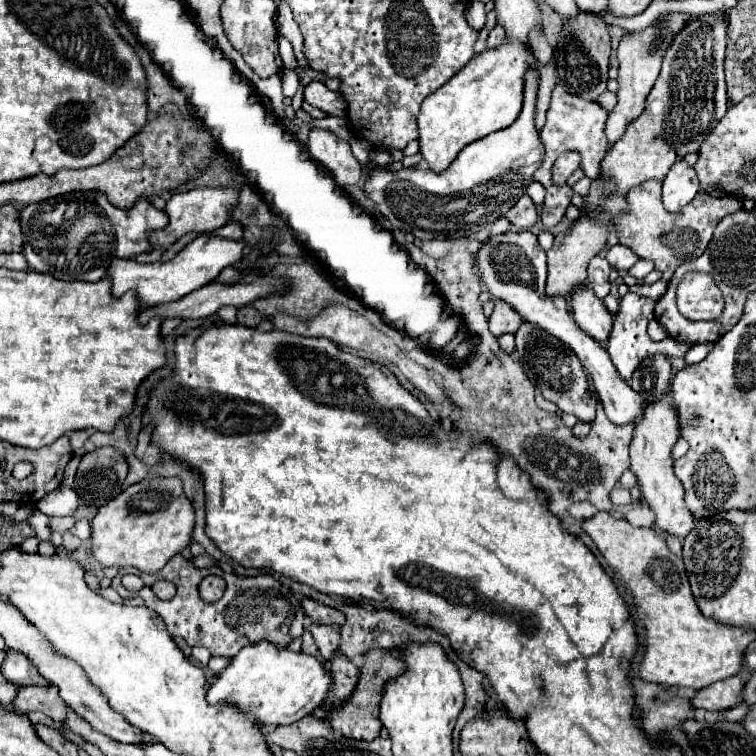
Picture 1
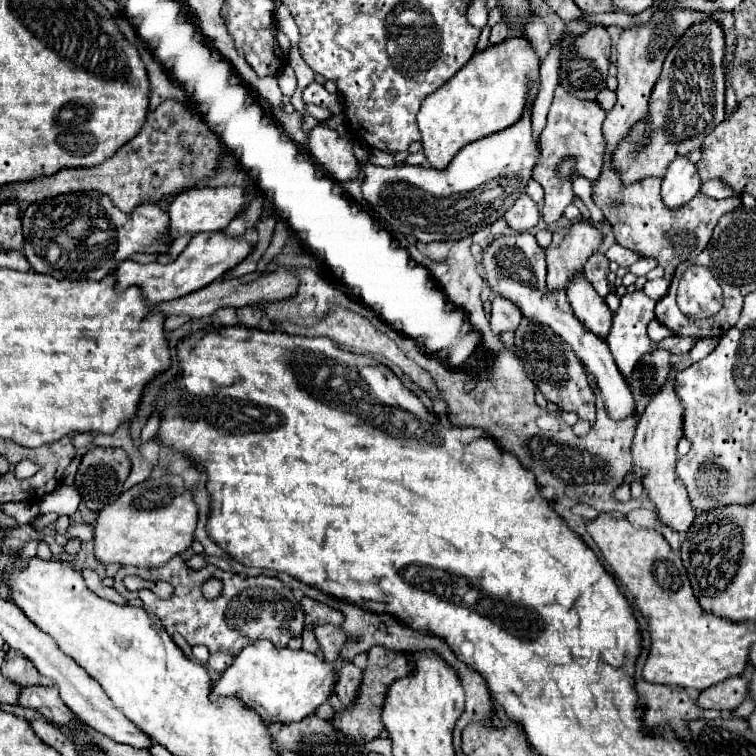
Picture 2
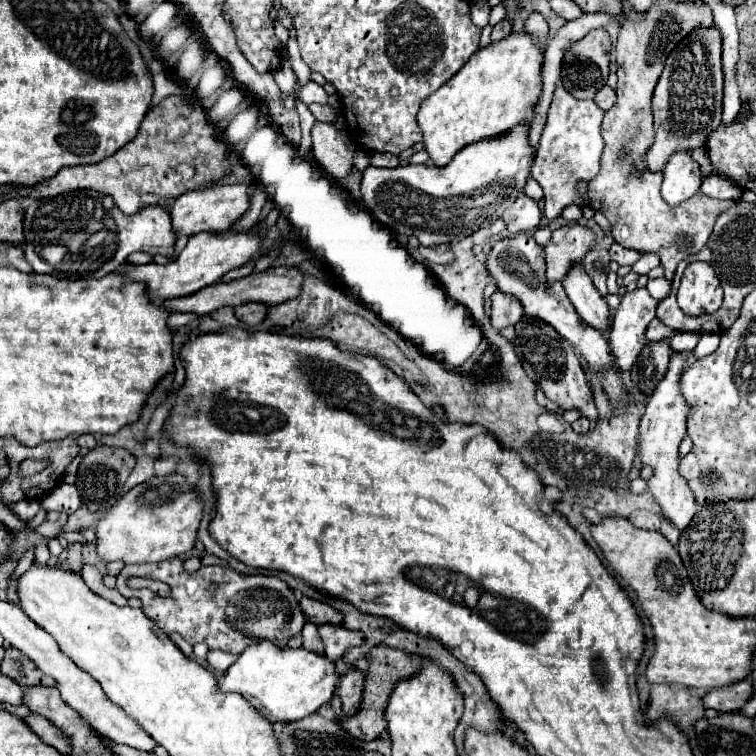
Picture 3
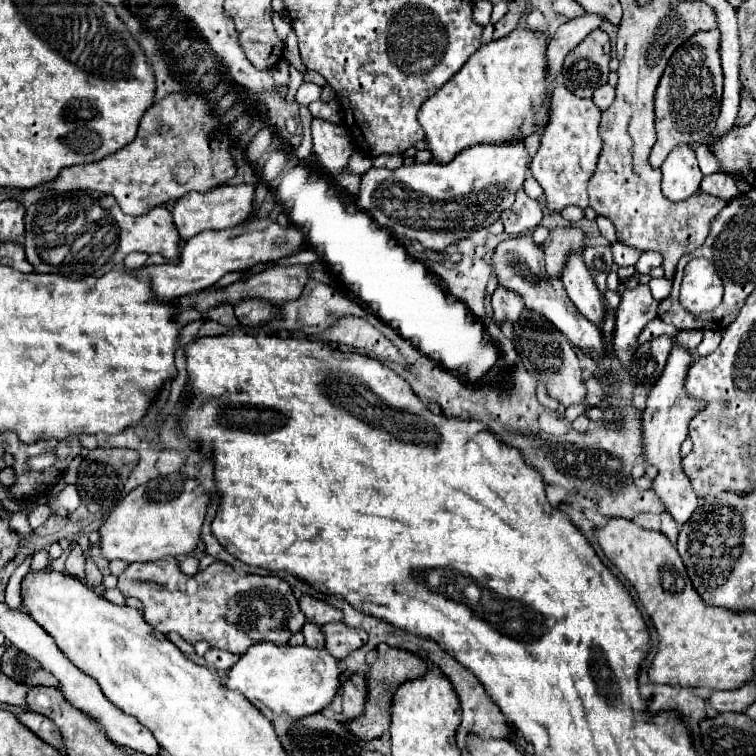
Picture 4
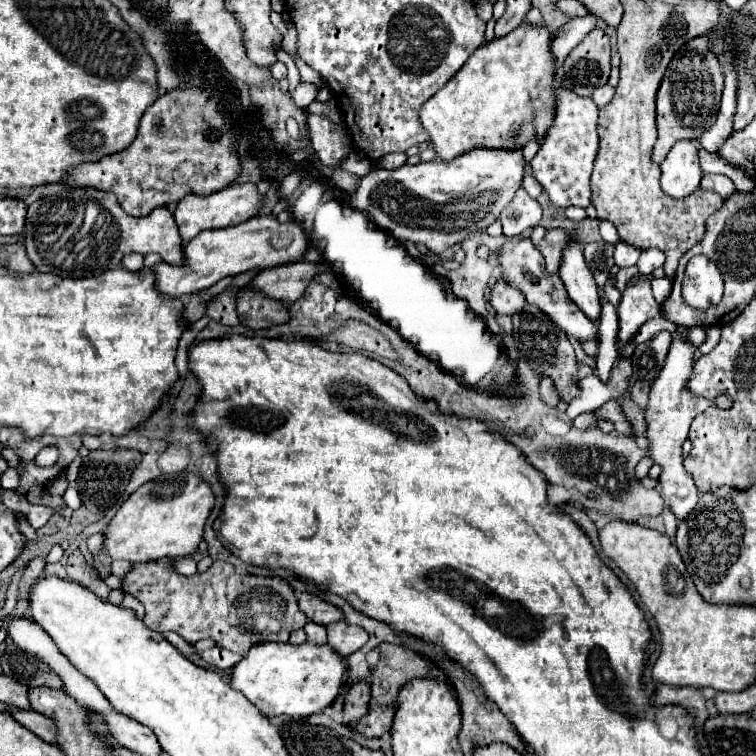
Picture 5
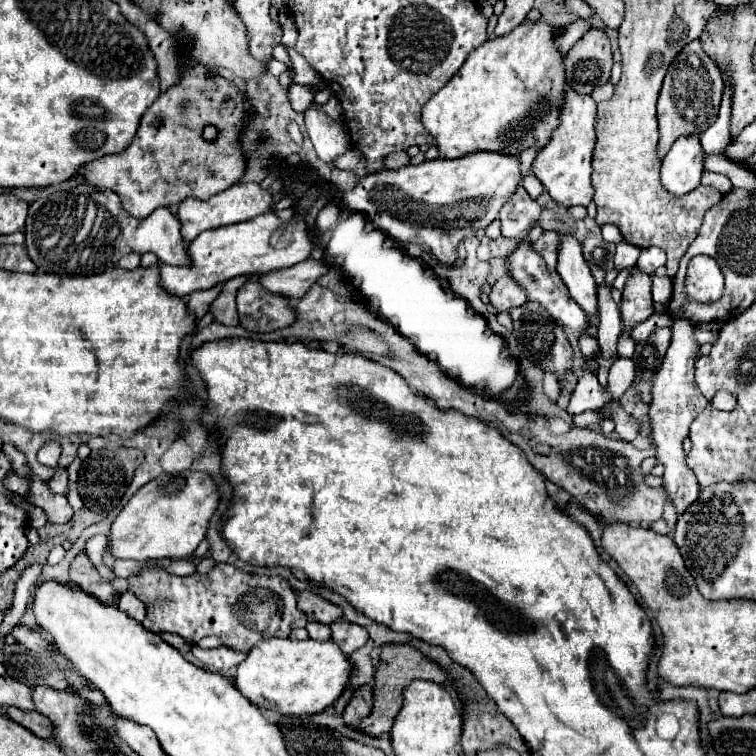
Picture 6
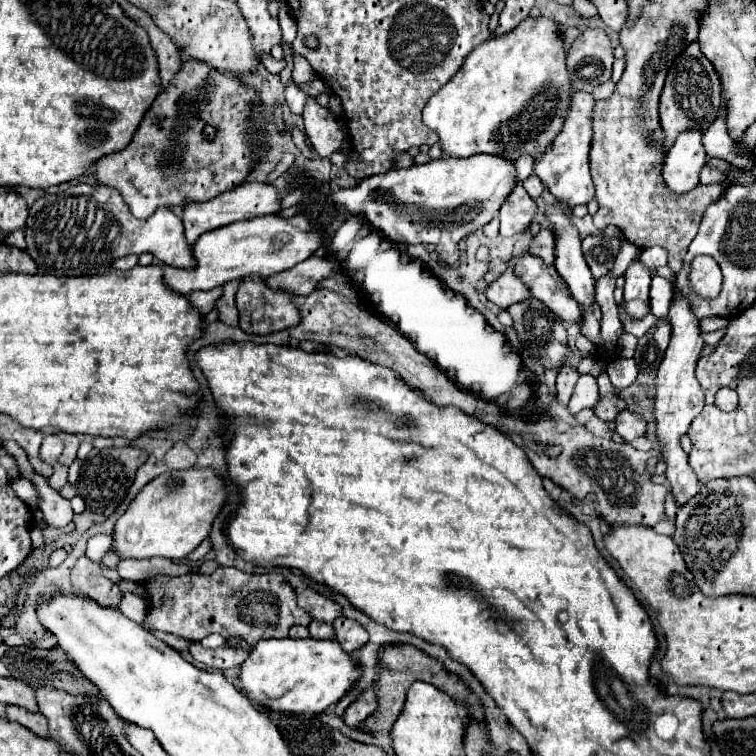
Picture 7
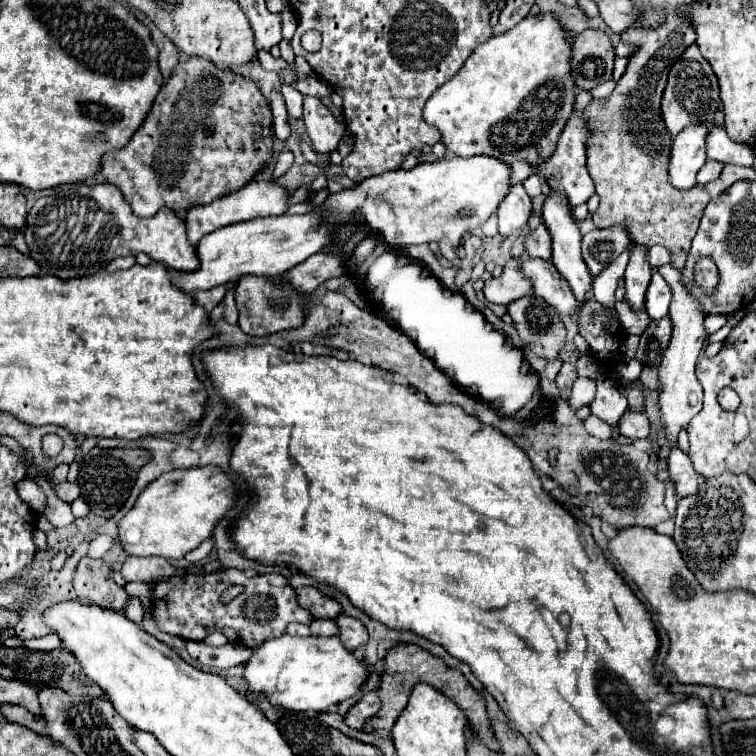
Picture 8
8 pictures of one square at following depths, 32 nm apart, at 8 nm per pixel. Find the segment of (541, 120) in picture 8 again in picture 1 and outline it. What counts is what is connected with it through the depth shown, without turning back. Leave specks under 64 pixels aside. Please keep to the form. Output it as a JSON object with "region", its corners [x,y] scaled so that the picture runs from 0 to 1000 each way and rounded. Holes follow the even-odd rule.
{"region":[[[669,56],[661,58],[661,63],[640,66],[638,71],[630,71],[614,95],[606,95],[593,111],[582,114],[571,127],[566,127],[556,143],[553,151],[553,169],[556,169],[556,204],[566,214],[566,220],[574,228],[585,228],[598,217],[598,212],[606,206],[606,201],[619,193],[627,185],[635,185],[646,180],[648,175],[672,169],[680,164],[690,146],[690,127],[693,127],[693,101],[701,90],[709,90],[706,71],[688,56]]]}

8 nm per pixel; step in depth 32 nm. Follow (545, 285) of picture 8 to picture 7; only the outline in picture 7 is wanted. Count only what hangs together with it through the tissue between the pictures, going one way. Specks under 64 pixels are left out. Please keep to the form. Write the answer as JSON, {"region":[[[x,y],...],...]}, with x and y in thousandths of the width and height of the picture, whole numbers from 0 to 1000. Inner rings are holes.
{"region":[[[698,333],[677,341],[677,349],[683,362],[701,378],[706,394],[717,397],[743,426],[770,429],[770,410],[733,352],[720,349],[720,344]]]}

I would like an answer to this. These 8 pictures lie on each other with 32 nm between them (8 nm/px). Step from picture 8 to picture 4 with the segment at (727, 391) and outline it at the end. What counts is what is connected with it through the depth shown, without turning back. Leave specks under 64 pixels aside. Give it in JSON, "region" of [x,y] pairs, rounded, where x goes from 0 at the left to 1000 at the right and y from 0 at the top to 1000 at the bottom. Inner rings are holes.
{"region":[[[892,455],[870,505],[865,508],[865,513],[857,521],[857,534],[849,548],[849,556],[852,556],[849,577],[852,577],[852,593],[854,593],[852,606],[857,608],[857,614],[870,616],[870,630],[865,632],[862,648],[868,648],[868,653],[878,664],[878,672],[889,680],[889,685],[897,693],[905,693],[905,688],[910,688],[910,683],[915,683],[915,677],[923,669],[923,656],[913,640],[913,632],[902,622],[899,590],[910,577],[913,556],[921,550],[921,545],[926,545],[934,537],[933,532],[915,529],[905,516],[905,500],[910,497],[913,484],[915,484],[913,463]]]}

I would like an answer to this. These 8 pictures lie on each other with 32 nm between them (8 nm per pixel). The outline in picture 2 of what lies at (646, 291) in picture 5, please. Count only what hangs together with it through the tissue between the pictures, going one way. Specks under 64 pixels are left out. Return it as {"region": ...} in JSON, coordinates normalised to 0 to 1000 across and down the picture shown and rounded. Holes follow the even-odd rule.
{"region":[[[841,384],[841,386],[831,386],[831,389],[823,392],[823,402],[812,415],[810,434],[807,434],[807,442],[804,442],[802,450],[804,450],[807,466],[810,466],[812,476],[815,476],[815,484],[820,487],[820,492],[825,497],[833,497],[836,487],[841,484],[841,479],[847,476],[847,471],[852,466],[862,466],[862,460],[870,458],[870,452],[862,452],[857,447],[857,442],[854,442],[857,426],[865,423],[865,405],[868,405],[868,397],[854,392],[849,384]]]}

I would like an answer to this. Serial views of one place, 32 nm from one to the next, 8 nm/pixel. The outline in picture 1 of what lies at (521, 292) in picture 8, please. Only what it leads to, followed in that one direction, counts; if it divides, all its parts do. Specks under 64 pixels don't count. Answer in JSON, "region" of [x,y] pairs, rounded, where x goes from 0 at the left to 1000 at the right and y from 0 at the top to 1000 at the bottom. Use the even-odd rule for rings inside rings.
{"region":[[[653,397],[653,413],[648,418],[648,439],[664,444],[667,439],[683,439],[688,434],[688,415],[667,397]]]}

